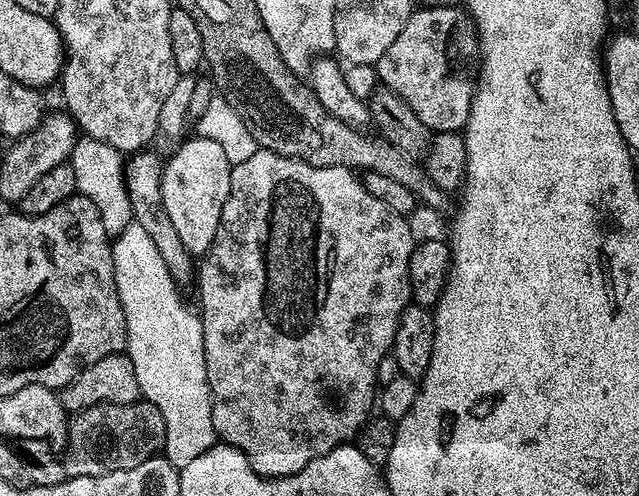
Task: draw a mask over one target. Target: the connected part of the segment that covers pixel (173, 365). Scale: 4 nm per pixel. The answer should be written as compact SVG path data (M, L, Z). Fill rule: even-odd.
M130 223L126 229L119 235L114 237L111 253L113 254L113 274L117 282L117 294L121 298L121 306L125 314L125 326L127 327L127 347L126 351L131 357L133 366L137 370L137 382L139 383L139 391L142 399L148 404L152 404L157 410L161 410L161 418L165 418L165 442L162 451L167 457L167 461L174 468L181 469L189 466L189 462L193 462L193 458L205 454L205 450L209 450L217 443L215 435L215 427L213 426L213 414L211 413L211 387L207 381L207 367L205 366L205 342L203 341L203 321L200 313L195 312L189 305L183 301L180 285L175 283L175 278L169 266L165 264L165 258L161 258L161 250L157 250L157 246L153 242L153 238L149 238L149 230L145 230L145 226L137 223Z

